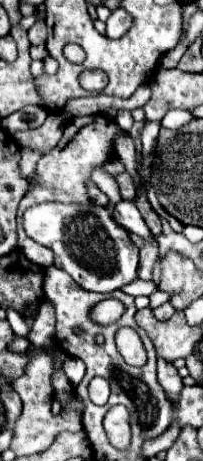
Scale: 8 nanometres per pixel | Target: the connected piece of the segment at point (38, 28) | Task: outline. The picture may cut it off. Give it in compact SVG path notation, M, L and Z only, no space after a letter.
M39 17L27 33L29 33L29 41L31 41L31 45L41 45L41 43L45 43L45 39L47 39L45 19L43 19L43 17Z

